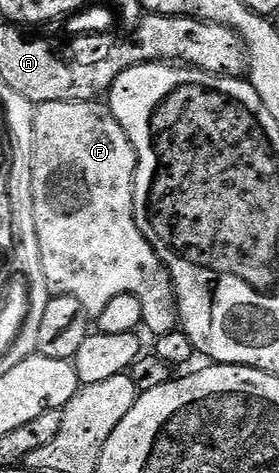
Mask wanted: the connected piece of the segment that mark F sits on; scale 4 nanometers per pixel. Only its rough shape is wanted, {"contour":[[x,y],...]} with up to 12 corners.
{"contour":[[103,100],[34,115],[49,294],[89,319],[178,313],[134,215],[136,152]]}

